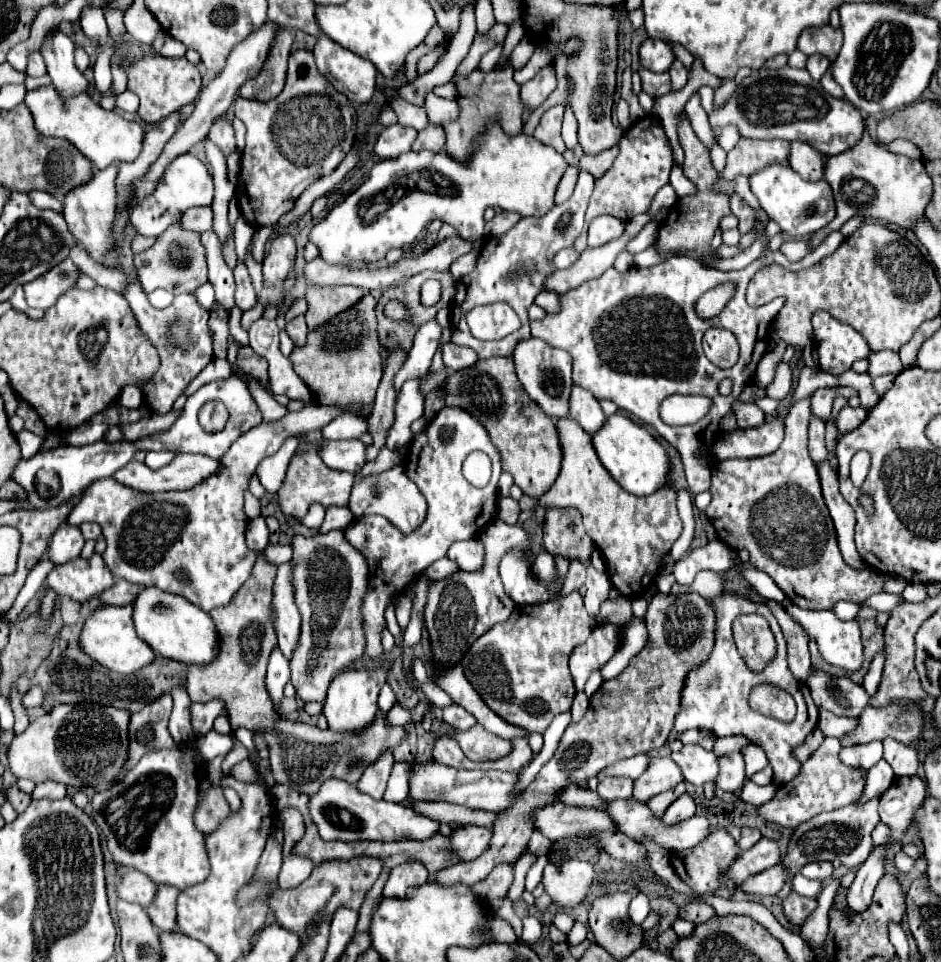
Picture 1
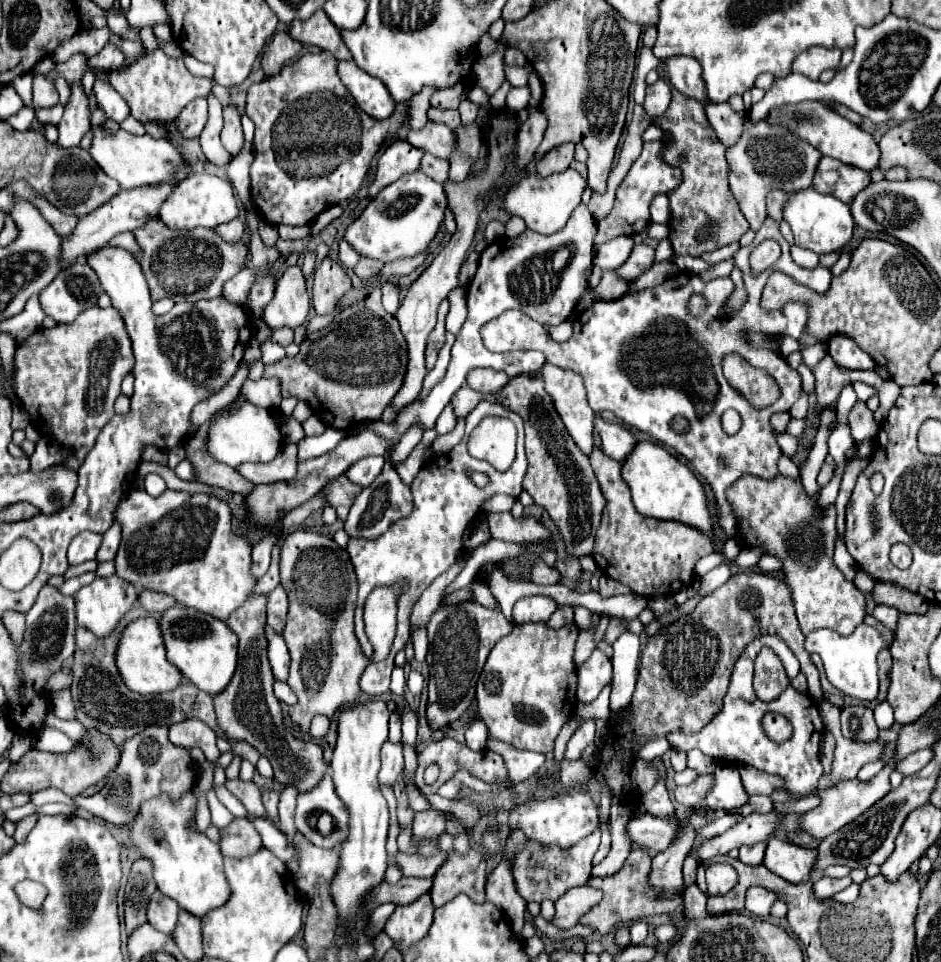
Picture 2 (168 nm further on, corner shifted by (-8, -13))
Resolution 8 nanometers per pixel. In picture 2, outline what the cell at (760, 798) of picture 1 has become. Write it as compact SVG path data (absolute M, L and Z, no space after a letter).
M725 814L725 816L721 816L721 818L713 820L711 824L701 826L701 828L697 830L697 834L695 834L693 850L697 850L697 848L699 848L703 842L707 842L709 838L713 838L713 836L719 836L719 834L727 832L727 830L729 830L729 826L733 826L733 824L737 824L737 818L733 818L733 816Z

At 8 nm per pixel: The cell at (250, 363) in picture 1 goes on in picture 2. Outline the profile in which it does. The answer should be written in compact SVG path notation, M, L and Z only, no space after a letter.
M377 286L365 300L337 314L331 326L307 334L295 358L285 356L281 362L265 366L265 376L267 378L279 376L283 396L295 396L297 400L307 402L313 408L315 416L319 416L325 424L339 430L347 430L353 424L359 424L361 420L381 418L383 408L395 398L395 392L399 392L405 370L407 370L407 342L403 340L397 318L383 310L381 286Z

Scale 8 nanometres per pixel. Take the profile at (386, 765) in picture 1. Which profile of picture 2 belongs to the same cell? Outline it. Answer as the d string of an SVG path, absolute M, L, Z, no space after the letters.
M385 742L381 748L381 770L379 770L379 782L383 784L395 784L397 776L403 772L403 752L401 744Z

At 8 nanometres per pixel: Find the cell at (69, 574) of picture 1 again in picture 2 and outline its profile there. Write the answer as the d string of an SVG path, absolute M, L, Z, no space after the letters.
M119 576L95 578L89 586L83 586L75 594L75 602L77 602L77 624L81 628L91 630L97 638L109 636L117 628L119 620L137 604L137 598L139 598L139 590L133 584L121 580Z

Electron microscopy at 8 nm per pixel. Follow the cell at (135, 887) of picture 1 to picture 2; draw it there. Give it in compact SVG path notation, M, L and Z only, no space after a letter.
M159 890L153 894L153 900L149 904L147 910L147 918L149 922L163 934L173 934L175 926L177 926L177 916L179 916L179 906L175 904L175 900L171 900L169 896L163 896Z

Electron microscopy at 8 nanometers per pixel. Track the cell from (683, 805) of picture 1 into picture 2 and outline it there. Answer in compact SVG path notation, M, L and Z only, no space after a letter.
M683 824L683 830L679 832L673 846L667 848L665 852L659 852L653 858L649 872L649 888L671 890L683 886L681 868L683 868L683 860L691 852L693 838L695 838L695 830L689 824Z

